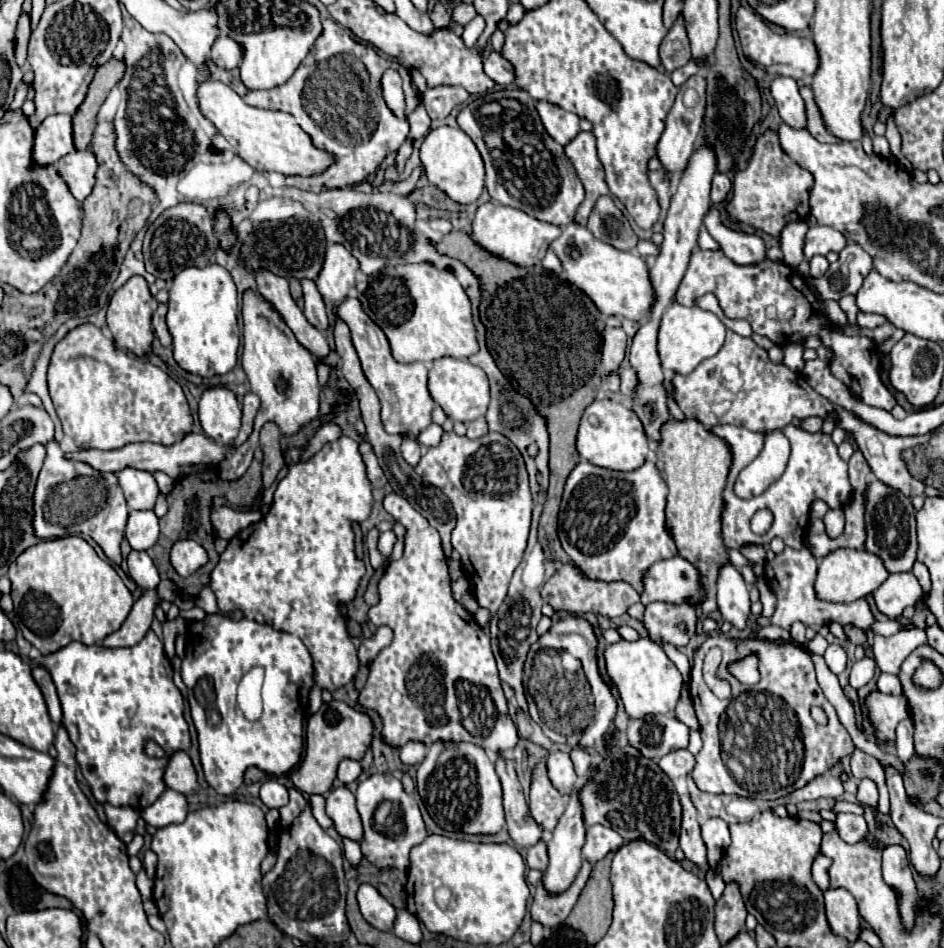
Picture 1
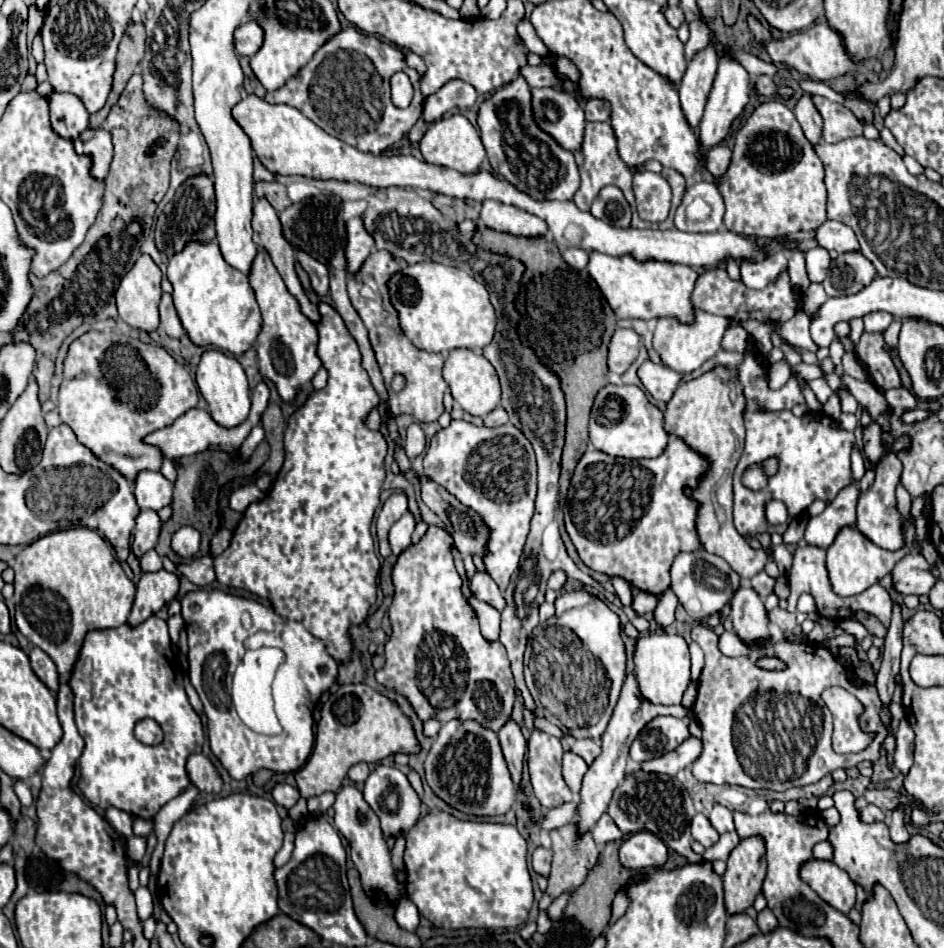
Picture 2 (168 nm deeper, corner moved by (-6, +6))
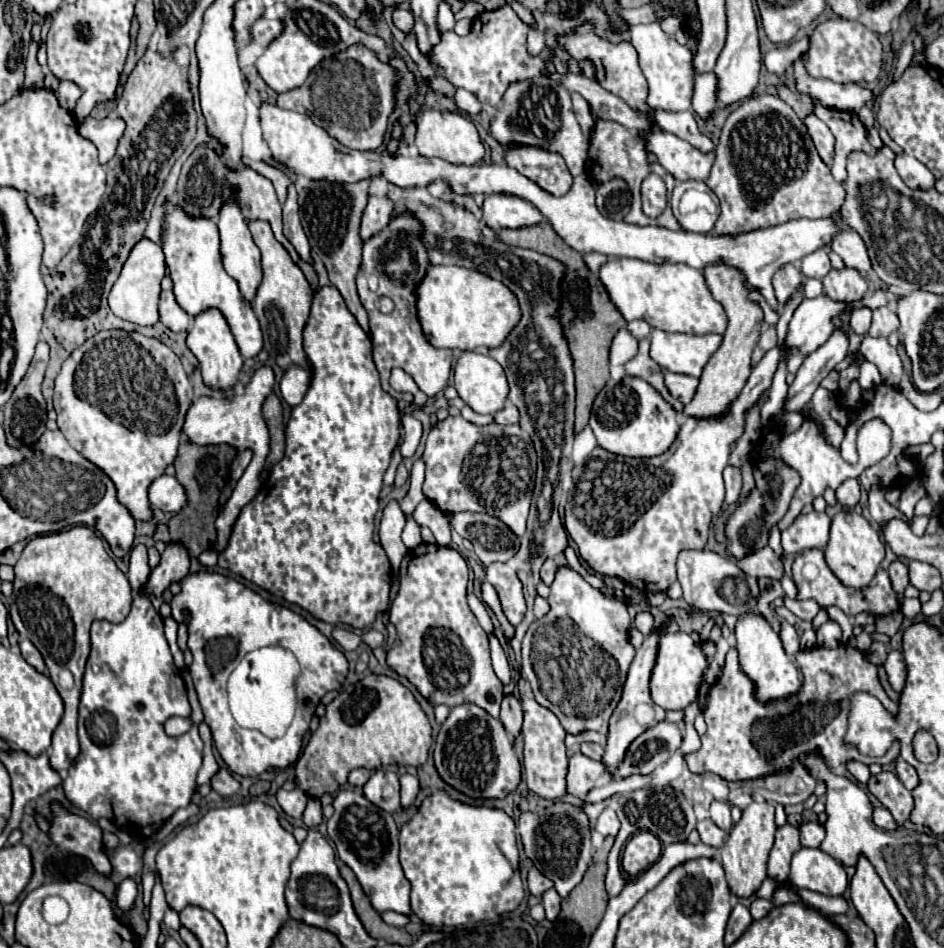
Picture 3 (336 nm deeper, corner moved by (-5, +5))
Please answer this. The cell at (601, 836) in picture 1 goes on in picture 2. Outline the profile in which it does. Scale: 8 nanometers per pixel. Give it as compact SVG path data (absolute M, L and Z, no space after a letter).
M602 814L602 818L592 826L592 836L594 836L594 842L600 846L604 846L612 840L624 838L624 834L618 830L618 826L614 824L614 820L608 814Z

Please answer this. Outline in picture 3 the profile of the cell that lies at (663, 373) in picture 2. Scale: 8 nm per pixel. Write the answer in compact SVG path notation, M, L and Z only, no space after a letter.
M663 369L663 377L665 377L665 385L669 389L669 393L679 399L681 403L689 403L691 395L695 393L695 387L699 383L697 377L689 377L689 375L679 375L673 371Z

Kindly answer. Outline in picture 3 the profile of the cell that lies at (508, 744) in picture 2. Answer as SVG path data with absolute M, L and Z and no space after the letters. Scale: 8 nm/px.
M505 695L501 703L501 723L509 737L515 741L517 735L521 733L521 719L523 719L523 709L521 703L513 695Z

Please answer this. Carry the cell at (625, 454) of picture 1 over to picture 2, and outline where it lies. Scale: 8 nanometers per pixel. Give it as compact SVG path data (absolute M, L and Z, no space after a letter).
M606 384L596 400L590 414L590 442L600 452L622 458L656 458L668 444L668 432L664 430L664 414L646 398L638 386L616 386Z

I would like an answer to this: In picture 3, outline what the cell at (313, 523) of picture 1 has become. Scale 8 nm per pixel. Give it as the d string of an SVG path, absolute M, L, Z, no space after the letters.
M321 287L315 293L313 307L311 307L311 317L309 317L305 333L303 333L303 347L305 347L305 353L307 353L309 363L311 363L313 379L311 379L311 387L309 387L305 399L297 407L291 409L291 419L289 419L287 429L285 429L285 437L287 437L285 457L273 467L273 471L271 471L271 475L267 479L267 485L261 487L257 497L241 509L241 515L237 517L237 521L233 525L233 533L231 533L231 539L229 539L229 545L227 545L225 551L219 553L219 563L217 565L221 569L227 569L227 571L231 571L231 573L235 573L235 575L255 583L261 589L267 589L269 593L273 593L277 597L283 597L289 603L295 603L295 605L303 607L315 619L321 619L321 621L331 623L331 625L347 625L347 627L353 627L353 629L365 629L365 627L369 627L375 621L375 615L383 613L387 609L387 605L389 605L389 583L391 583L389 573L391 573L391 565L389 565L389 559L387 559L385 551L381 547L375 547L375 541L373 541L373 531L375 531L373 519L375 519L375 513L379 509L379 493L381 493L381 487L383 487L383 475L385 475L385 471L389 467L391 451L395 449L397 439L399 439L397 401L381 389L379 373L377 373L373 357L371 357L371 341L363 333L363 329L355 323L355 317L347 311L347 307L343 303L343 297L339 295L339 291L335 287Z

